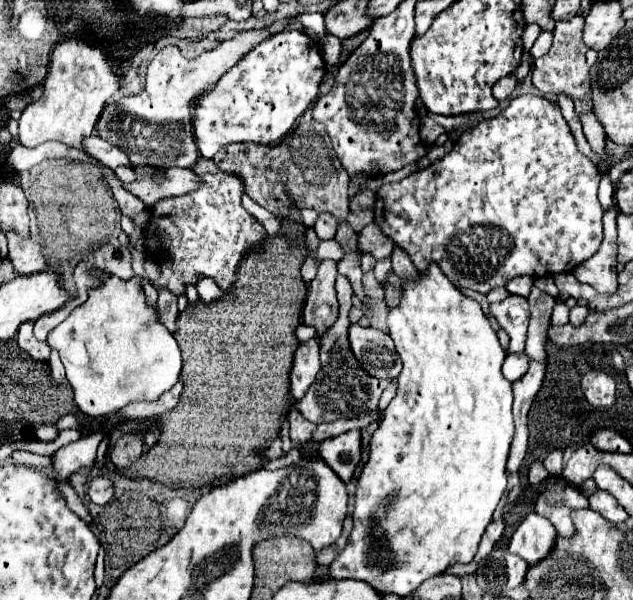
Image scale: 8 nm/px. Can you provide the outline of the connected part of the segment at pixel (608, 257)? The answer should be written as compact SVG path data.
M611 207L603 215L603 241L595 255L591 255L587 261L579 263L573 271L573 275L599 293L615 293L617 291L617 207Z

